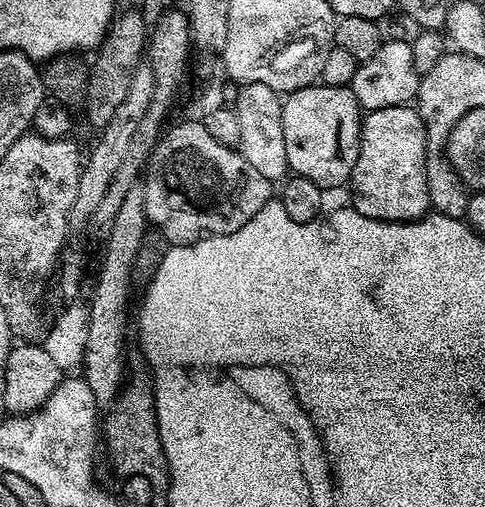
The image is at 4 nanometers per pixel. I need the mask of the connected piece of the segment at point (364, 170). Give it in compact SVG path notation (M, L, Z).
M414 106L366 112L359 128L359 152L349 180L350 206L386 223L414 223L431 207L427 184L427 130Z

